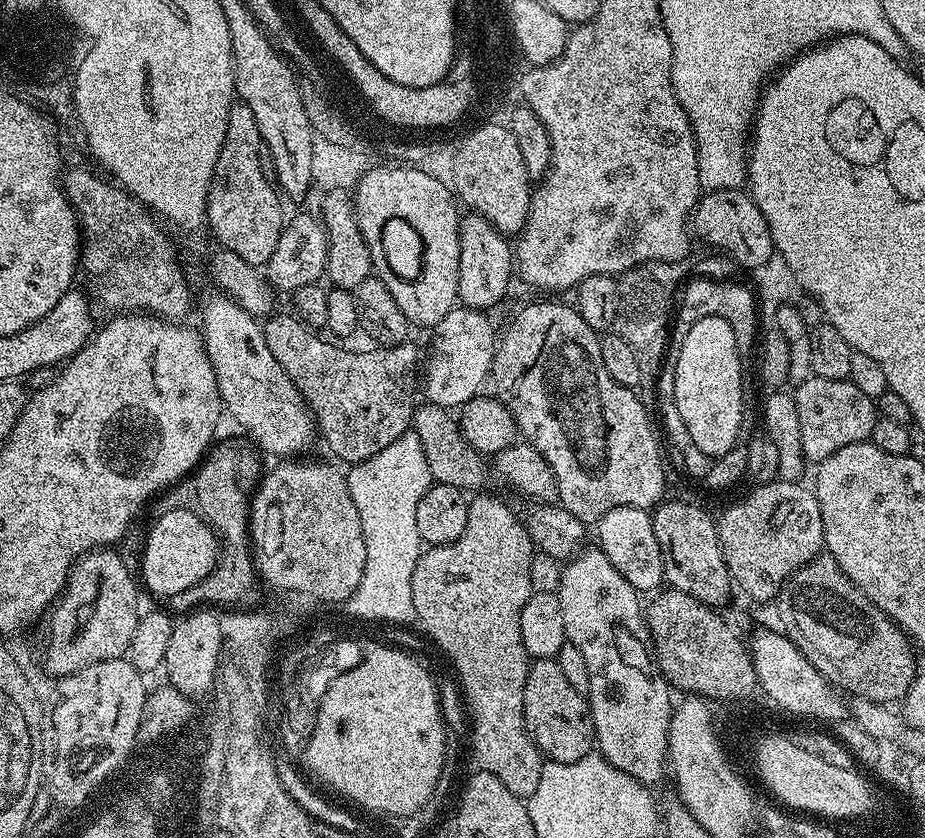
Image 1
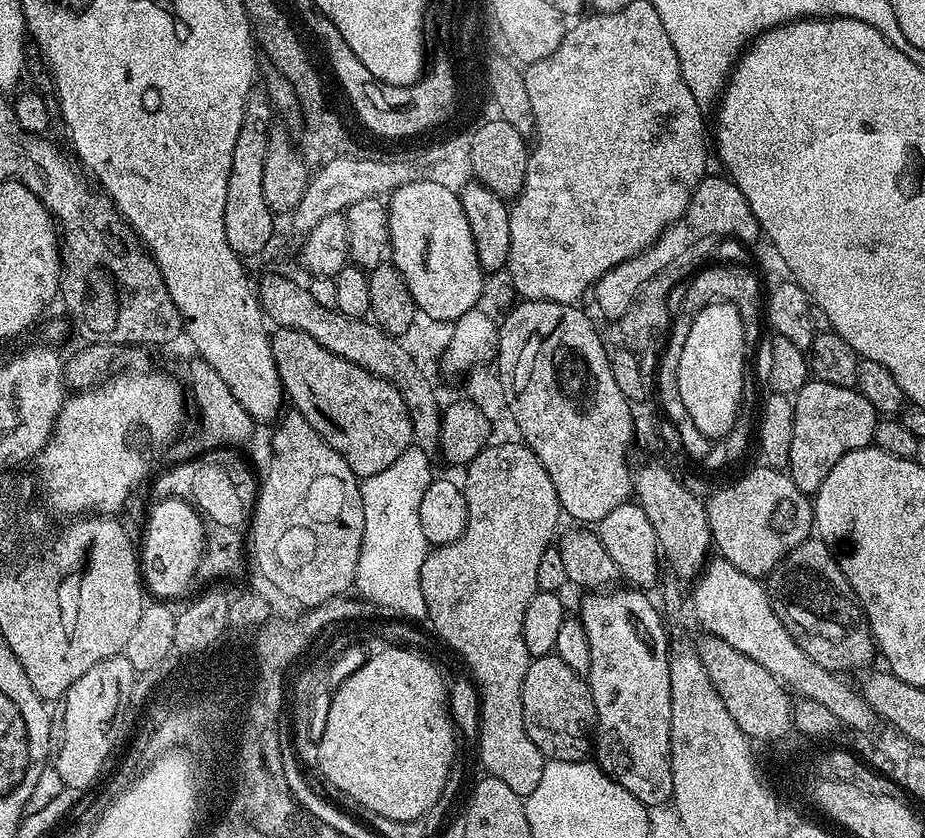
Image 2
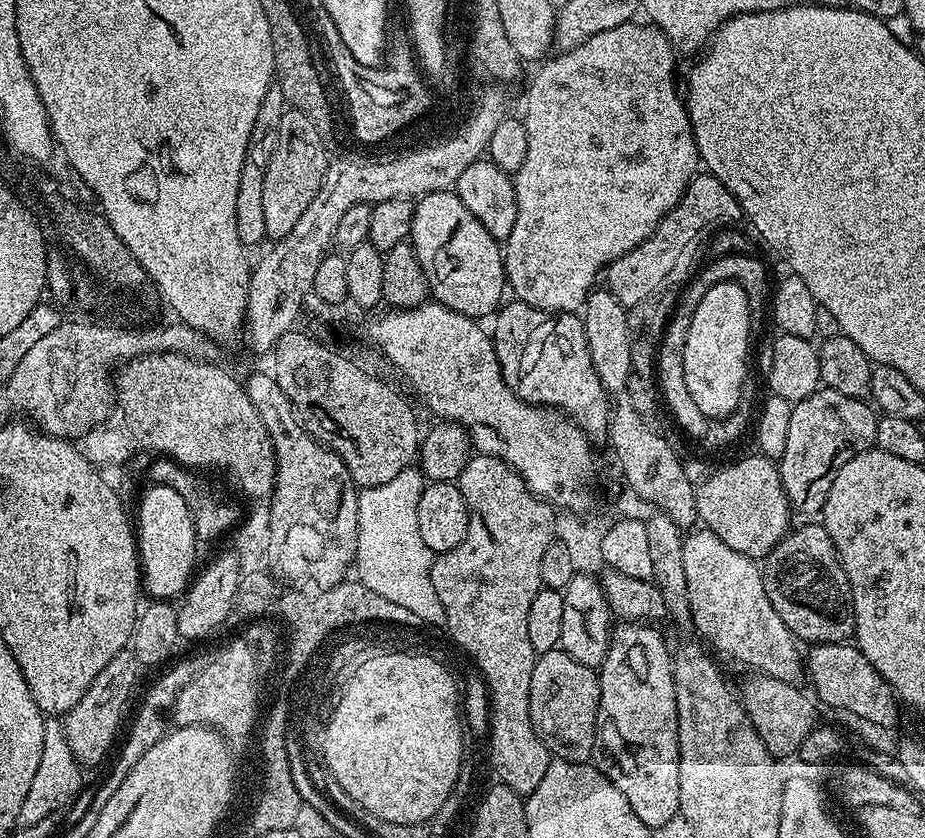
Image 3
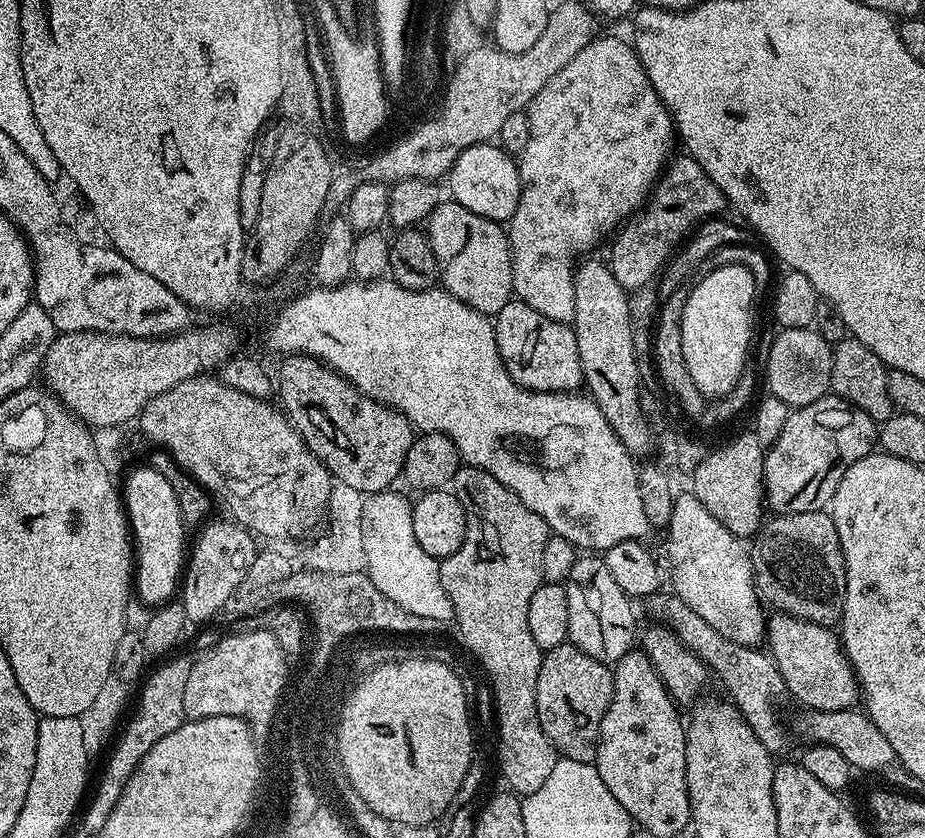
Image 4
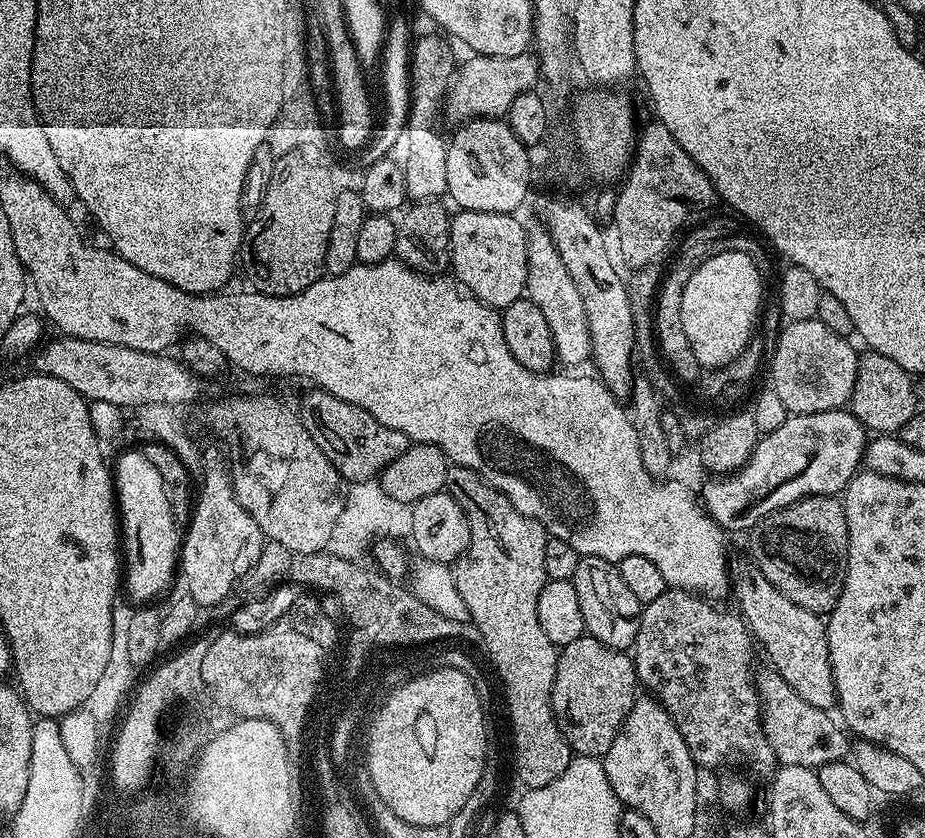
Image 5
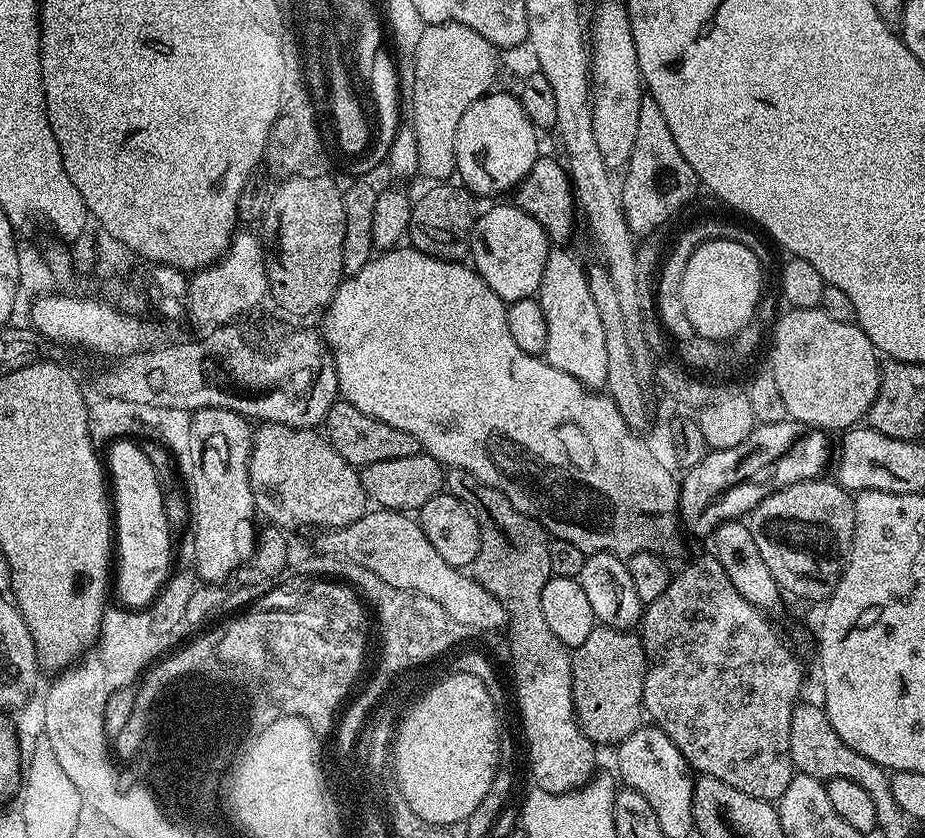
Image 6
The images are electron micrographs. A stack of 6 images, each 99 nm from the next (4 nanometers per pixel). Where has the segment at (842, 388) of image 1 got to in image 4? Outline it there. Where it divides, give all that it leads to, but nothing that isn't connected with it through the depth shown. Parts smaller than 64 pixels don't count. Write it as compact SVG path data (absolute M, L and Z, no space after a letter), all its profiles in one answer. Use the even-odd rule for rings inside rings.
M829 394L818 398L818 402L791 409L786 426L782 426L782 434L778 434L776 441L764 454L764 498L767 507L776 514L802 514L827 509L832 503L834 490L838 490L838 482L842 482L842 474L846 474L846 470L850 470L858 458L873 451L877 444L877 421L871 420L841 396Z

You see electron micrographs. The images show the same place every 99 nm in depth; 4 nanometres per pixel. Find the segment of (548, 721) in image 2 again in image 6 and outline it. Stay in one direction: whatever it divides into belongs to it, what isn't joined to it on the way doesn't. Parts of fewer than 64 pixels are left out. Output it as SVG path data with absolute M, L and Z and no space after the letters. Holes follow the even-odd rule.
M597 626L571 657L572 710L576 723L593 745L619 746L642 726L646 716L644 675L648 672L648 659L644 657L639 635L632 630Z

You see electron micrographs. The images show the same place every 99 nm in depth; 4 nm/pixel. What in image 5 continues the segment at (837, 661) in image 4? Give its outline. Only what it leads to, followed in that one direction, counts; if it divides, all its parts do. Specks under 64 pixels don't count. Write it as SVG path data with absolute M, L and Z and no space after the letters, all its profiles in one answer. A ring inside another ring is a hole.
M733 555L728 562L731 591L736 592L739 615L743 616L757 645L764 647L771 667L798 694L798 698L825 710L836 704L834 674L828 653L828 625L819 612L811 612L786 598L747 555Z

